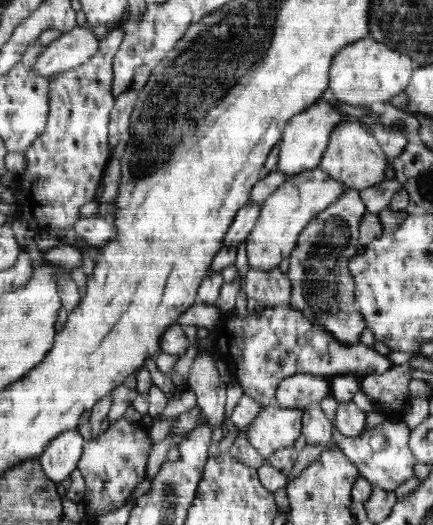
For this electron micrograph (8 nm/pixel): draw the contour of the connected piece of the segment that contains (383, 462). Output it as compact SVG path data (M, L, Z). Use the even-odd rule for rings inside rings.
M403 420L384 421L372 430L364 429L356 437L344 437L340 432L334 432L334 443L348 457L356 470L373 485L387 491L394 491L400 484L414 476L414 464L417 460L409 448L411 430Z

